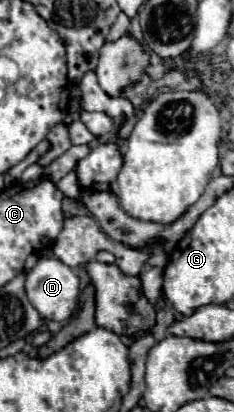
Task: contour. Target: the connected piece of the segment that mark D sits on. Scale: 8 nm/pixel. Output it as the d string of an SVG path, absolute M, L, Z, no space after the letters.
M42 256L38 260L38 264L34 266L34 270L26 276L26 294L28 294L30 302L32 302L32 306L40 312L40 316L44 320L64 322L64 320L68 320L72 316L72 312L78 306L80 278L72 268L68 268L60 260L52 258L52 256Z

